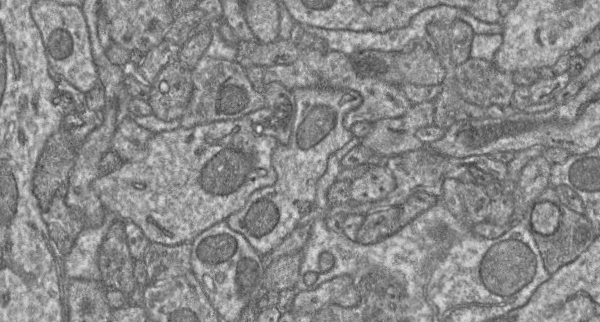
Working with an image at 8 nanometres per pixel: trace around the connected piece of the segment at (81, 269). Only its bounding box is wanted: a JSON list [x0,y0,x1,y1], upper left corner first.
[64,211,118,281]

